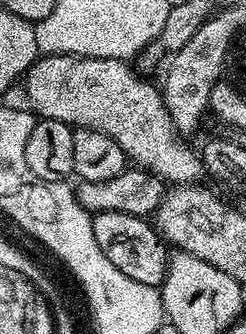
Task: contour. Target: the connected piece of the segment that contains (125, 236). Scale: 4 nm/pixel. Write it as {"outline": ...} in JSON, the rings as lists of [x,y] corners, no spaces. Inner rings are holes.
{"outline":[[[98,212],[92,215],[92,227],[98,248],[102,248],[106,260],[110,260],[118,272],[130,276],[130,280],[138,280],[138,284],[150,284],[157,288],[164,285],[170,247],[148,218],[126,216],[126,212]]]}

